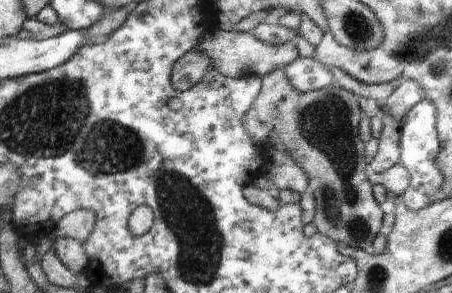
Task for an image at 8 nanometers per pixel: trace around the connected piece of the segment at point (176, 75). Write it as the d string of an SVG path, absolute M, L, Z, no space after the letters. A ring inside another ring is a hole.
M191 49L175 61L171 73L171 84L175 90L184 91L195 86L213 66L206 52Z

